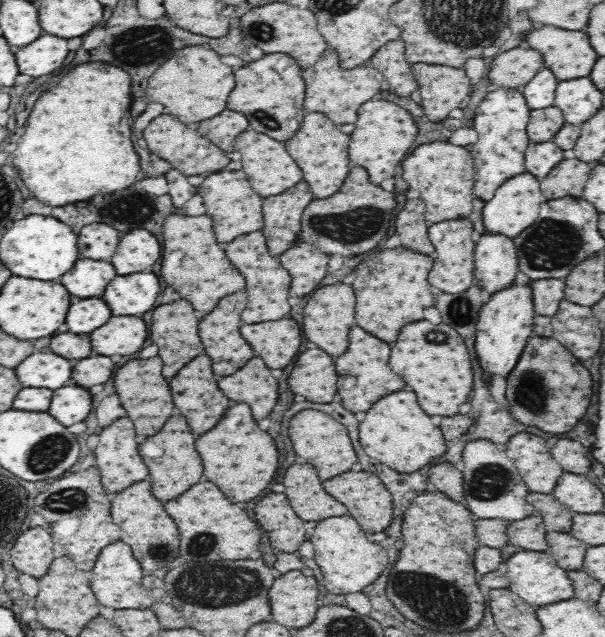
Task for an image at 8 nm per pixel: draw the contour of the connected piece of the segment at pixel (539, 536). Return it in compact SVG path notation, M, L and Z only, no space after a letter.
M538 514L522 520L510 521L507 528L509 544L538 552L547 551L546 532L543 520Z

